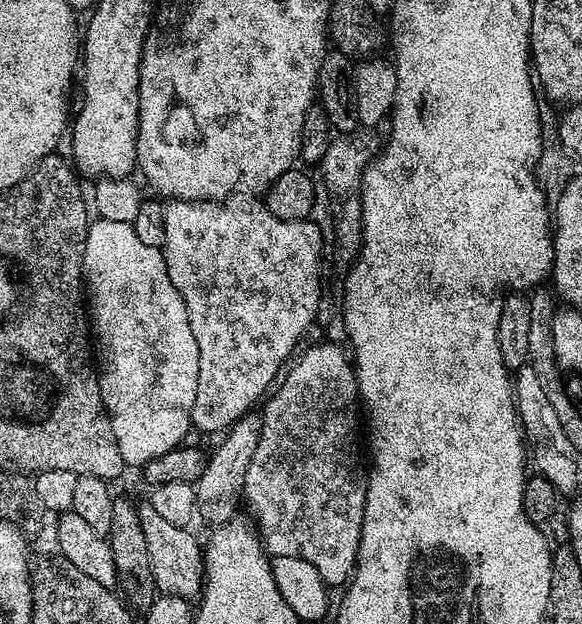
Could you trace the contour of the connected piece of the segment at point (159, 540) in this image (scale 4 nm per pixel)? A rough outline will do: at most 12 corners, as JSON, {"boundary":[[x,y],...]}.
{"boundary":[[137,507],[155,587],[194,600],[204,546],[187,527]]}

